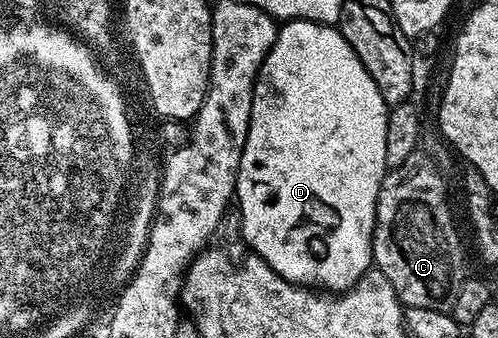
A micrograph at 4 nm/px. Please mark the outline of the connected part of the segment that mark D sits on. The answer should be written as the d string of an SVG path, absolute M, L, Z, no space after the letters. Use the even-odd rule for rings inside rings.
M287 20L279 26L279 35L275 38L271 51L265 56L265 60L259 69L259 75L255 81L253 88L253 108L249 116L249 136L245 140L245 148L241 152L241 164L239 171L235 173L235 198L237 199L237 213L241 223L241 237L248 247L251 246L254 253L261 260L265 260L265 264L269 264L269 268L273 268L273 272L277 272L286 282L293 282L296 286L306 286L308 288L318 288L323 292L342 292L353 288L361 280L361 276L372 269L373 259L371 257L371 241L373 240L373 232L375 231L375 209L377 208L377 196L379 195L379 185L383 183L383 175L387 173L388 166L385 160L385 140L386 140L386 124L389 107L387 102L381 96L381 92L377 92L377 84L373 84L373 76L369 76L369 72L365 72L365 64L361 64L361 60L357 56L357 52L353 52L353 48L345 40L345 36L334 25L325 22L306 22L305 20Z

